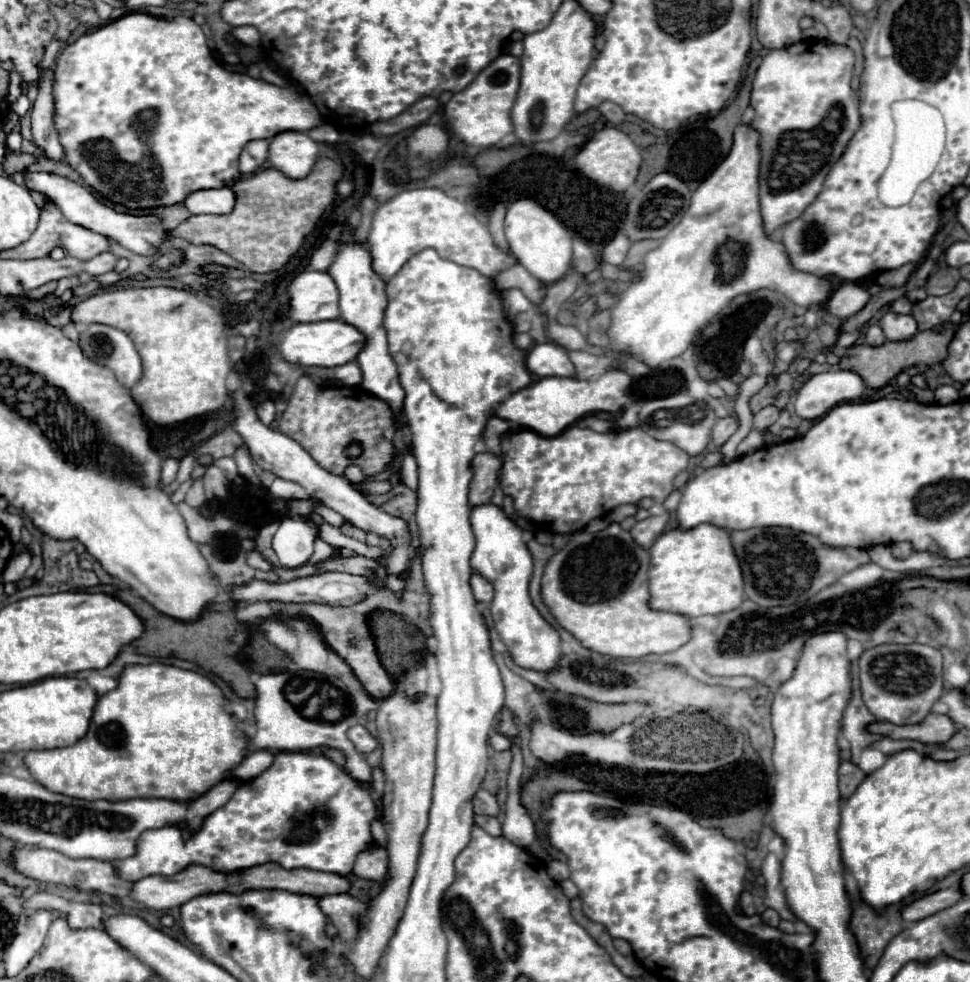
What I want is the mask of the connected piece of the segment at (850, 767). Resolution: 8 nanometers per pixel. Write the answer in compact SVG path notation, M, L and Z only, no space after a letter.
M842 763L838 775L840 775L840 795L842 797L850 797L860 785L860 781L866 777L854 763Z

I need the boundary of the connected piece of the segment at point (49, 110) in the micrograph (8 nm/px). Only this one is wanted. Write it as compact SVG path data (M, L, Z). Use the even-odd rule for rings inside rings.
M46 67L40 79L40 93L32 107L32 135L34 143L40 145L48 157L60 161L64 149L54 129L54 69Z

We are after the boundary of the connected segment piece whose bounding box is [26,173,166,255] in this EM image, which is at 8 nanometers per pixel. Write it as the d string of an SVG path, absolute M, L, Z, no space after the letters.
M28 173L26 177L26 187L40 191L42 195L46 195L48 199L52 199L60 211L64 213L64 217L76 225L82 225L94 233L100 233L116 243L120 243L122 247L138 253L138 255L154 255L164 239L166 239L166 231L162 227L162 221L156 215L132 215L132 213L122 213L116 211L114 207L98 201L84 185L74 183L66 177L60 175L50 175L50 173Z

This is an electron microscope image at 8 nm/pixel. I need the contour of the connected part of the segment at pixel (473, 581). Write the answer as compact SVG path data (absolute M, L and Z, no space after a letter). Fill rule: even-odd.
M474 573L474 577L470 577L470 585L474 589L474 599L482 601L482 603L490 603L494 597L494 587L490 585L490 581L486 581L482 575Z

